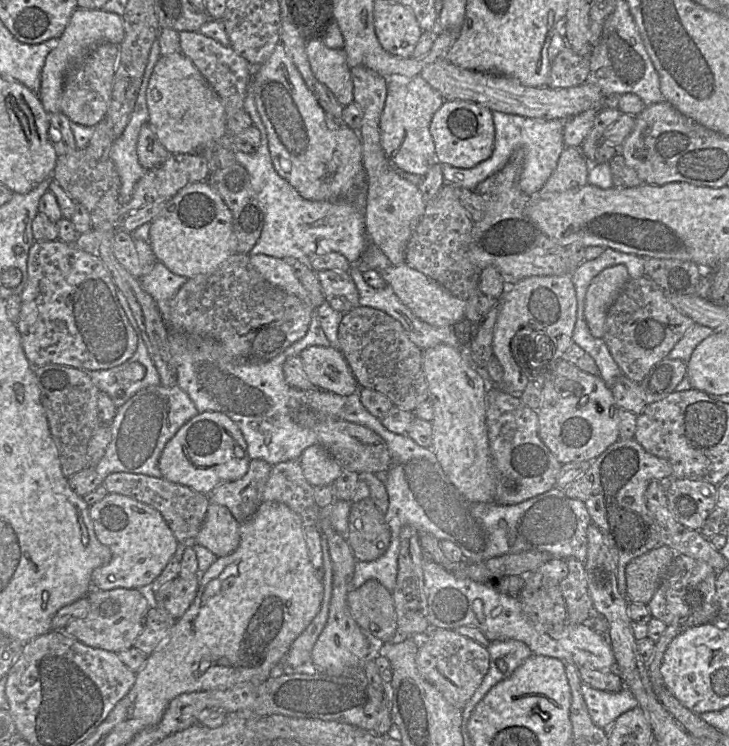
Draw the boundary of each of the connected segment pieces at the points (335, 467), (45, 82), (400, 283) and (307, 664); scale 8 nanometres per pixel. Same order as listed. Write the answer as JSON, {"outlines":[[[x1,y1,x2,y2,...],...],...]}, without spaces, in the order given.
{"outlines":[[[321,445,306,448,299,462,307,482,312,486,332,486,342,472,342,467]],[[77,8,59,38,58,45,47,55,41,72,38,97,47,113,61,112,61,95,68,70,95,47,103,43,120,45,124,39,122,16,103,10]],[[406,263,391,265,383,270,377,270,413,314,423,322,434,327,452,326,465,317,466,300,454,296,442,285,427,277]],[[322,599,319,612,305,628,305,630,293,641,284,658,283,672,276,673,314,673,311,659,313,647,322,632,328,618,330,599]]]}

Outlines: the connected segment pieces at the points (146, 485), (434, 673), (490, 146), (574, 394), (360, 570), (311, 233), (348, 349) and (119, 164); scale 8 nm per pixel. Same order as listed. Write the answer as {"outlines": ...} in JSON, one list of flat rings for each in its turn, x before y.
{"outlines":[[[116,472,109,474,102,484,108,493,118,493,150,505,161,513,178,543,185,547,196,545,196,537,204,523,210,500,208,495,188,486,170,482,164,478,144,474]],[[433,628,428,634,422,633,411,638,419,644,416,665,421,676,431,683,454,707,460,710,465,708,489,670,490,654,488,649,453,630,442,628]],[[445,100,434,114,429,131,435,144,435,155,440,164,446,163,458,168,472,168,488,159,494,150,493,111,472,101]],[[559,359,545,374,542,403,537,411,538,435,544,445,561,464,593,461,620,438,619,411,611,389,599,375,582,371,570,362]],[[391,534,389,547,383,555,373,561,356,561,350,588,357,589,366,581,376,580,392,592,398,572,398,554,398,534]],[[254,77,248,82,248,93,244,100,243,109,249,114,253,125,255,125,260,132,260,146,254,153,235,151,235,159,247,170,252,188,264,215,264,225,260,237,248,254,265,254,290,262,295,260,307,262,308,258,313,254,325,254,331,251,342,254,351,264,359,262,365,247,369,243,364,217,364,208,366,207,366,182,365,188,358,191,350,199,329,201,310,201,304,199,289,182,276,172,273,166,268,148,267,133,255,105,253,82]],[[358,306,344,313,338,327,340,351,345,357,360,388,378,391,387,396,394,406,413,412,429,398,429,389,422,364,423,351,409,339,402,325,385,312,366,306]],[[155,40,151,46,148,63,129,123,121,136,112,143,110,150,110,159,116,167,121,182,119,190,121,204,125,204,131,199,135,184,146,172,138,160,137,143,142,125,149,120,146,91,153,69,160,57,159,42]]]}

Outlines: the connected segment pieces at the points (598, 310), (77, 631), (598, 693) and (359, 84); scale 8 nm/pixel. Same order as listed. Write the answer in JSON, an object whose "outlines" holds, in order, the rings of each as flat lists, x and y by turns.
{"outlines":[[[625,265,602,270,590,282,584,304,584,318,591,335,603,338,608,309,615,302,630,276]],[[115,588,112,590,91,589,86,598,90,609,83,618,68,623,64,632,87,646,119,653,134,646,143,630,145,617,152,602,138,589]],[[582,683,581,690,592,721,604,730,609,730,620,715,639,705,626,687,619,692,608,692]],[[364,66,350,69,353,81,354,101,363,112,364,120,379,127,380,117,387,96,387,80]]]}

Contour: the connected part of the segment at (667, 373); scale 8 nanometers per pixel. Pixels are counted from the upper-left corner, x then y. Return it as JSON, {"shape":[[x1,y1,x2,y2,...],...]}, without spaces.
{"shape":[[668,357,656,363,639,382,642,398,647,404,662,400,675,391,676,386,686,376,687,364]]}

